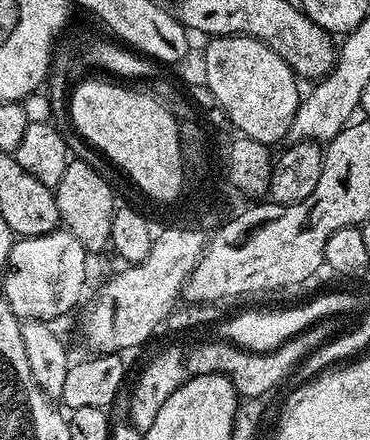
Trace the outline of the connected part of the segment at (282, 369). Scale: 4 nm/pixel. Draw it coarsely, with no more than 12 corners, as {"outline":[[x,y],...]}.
{"outline":[[314,324],[270,352],[225,339],[184,353],[189,376],[226,376],[238,397],[269,396],[338,331]]}

